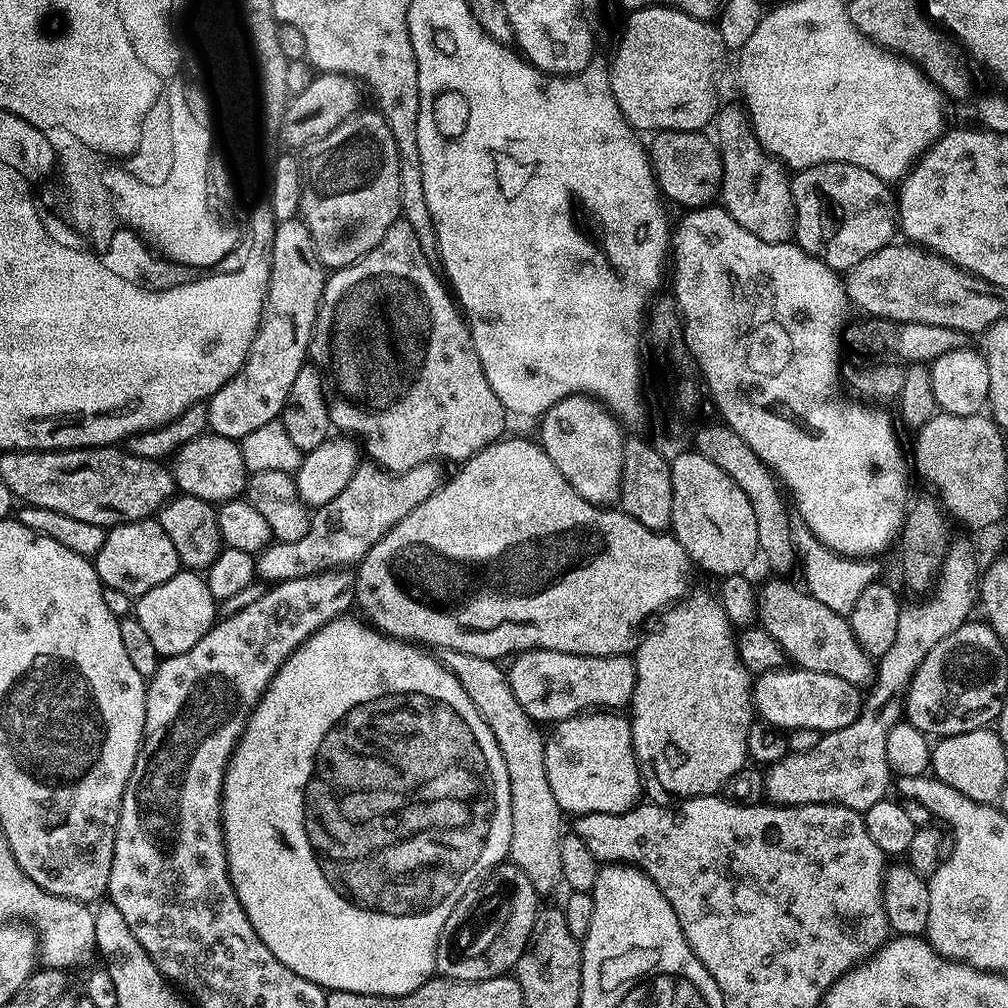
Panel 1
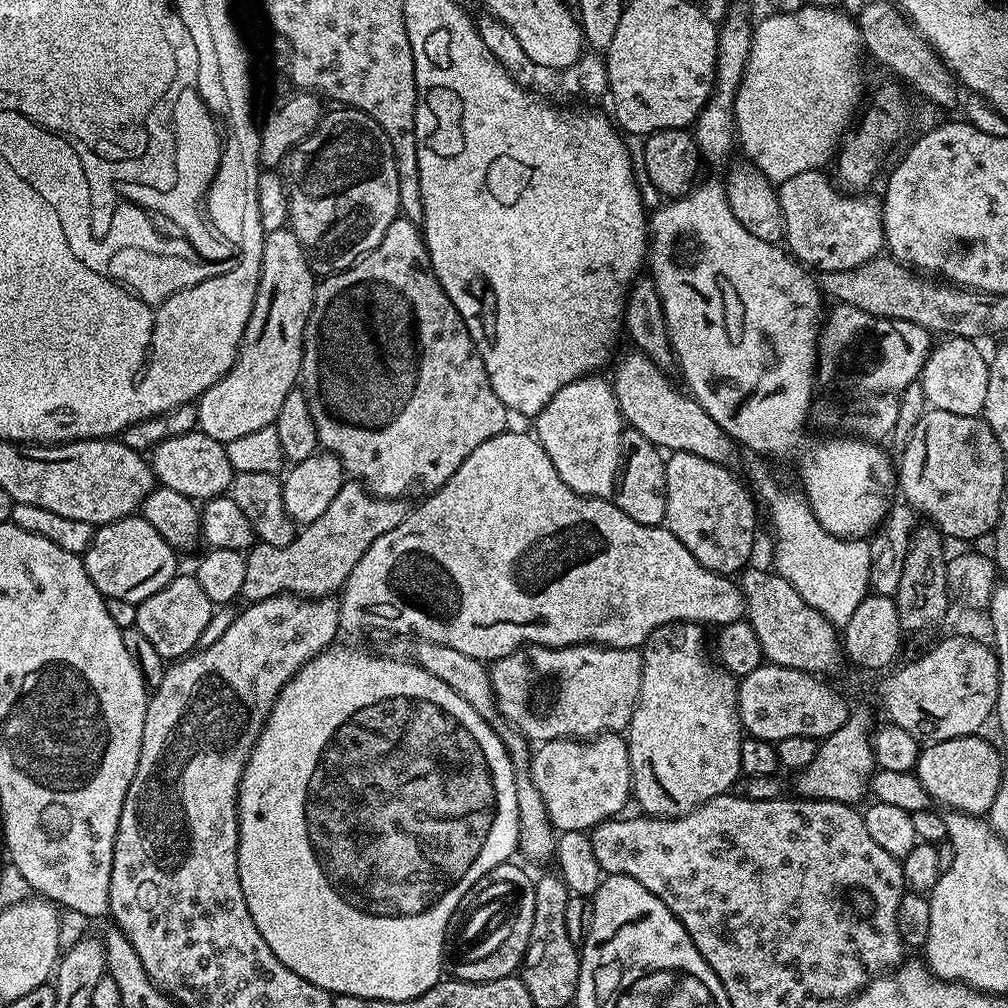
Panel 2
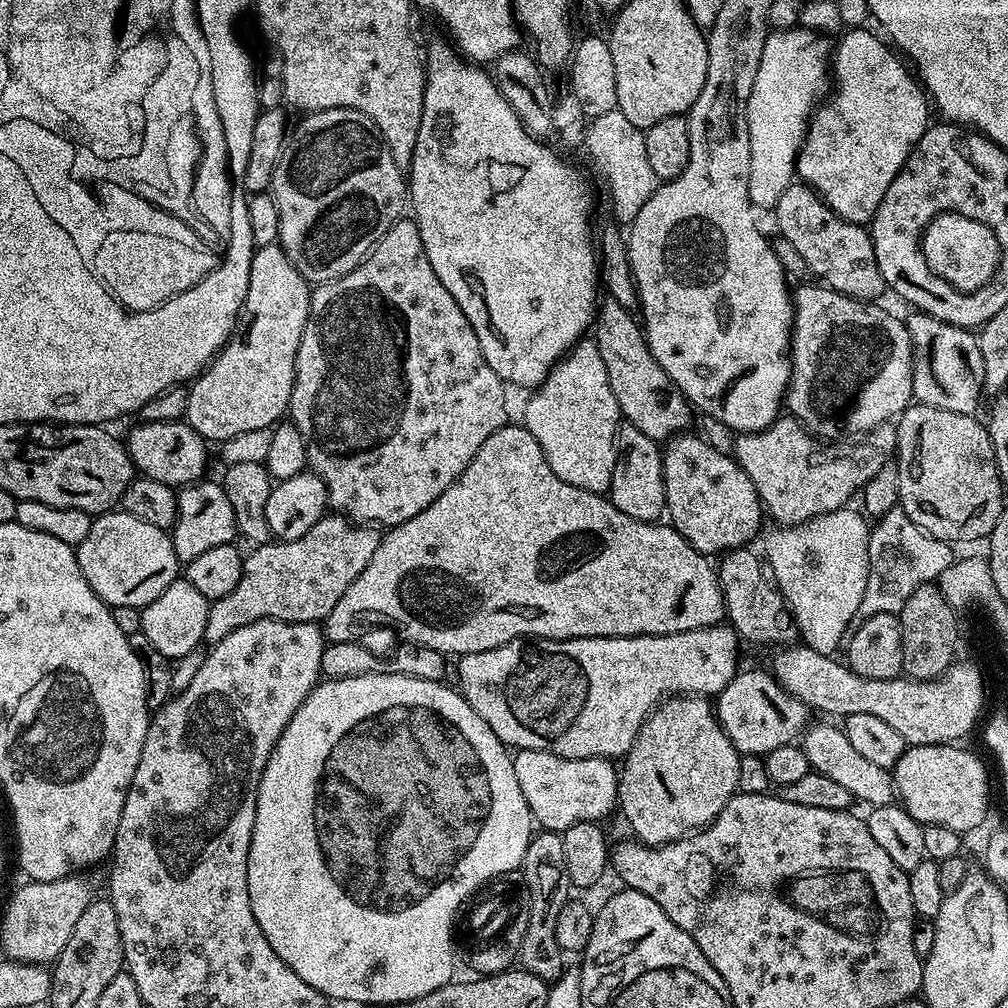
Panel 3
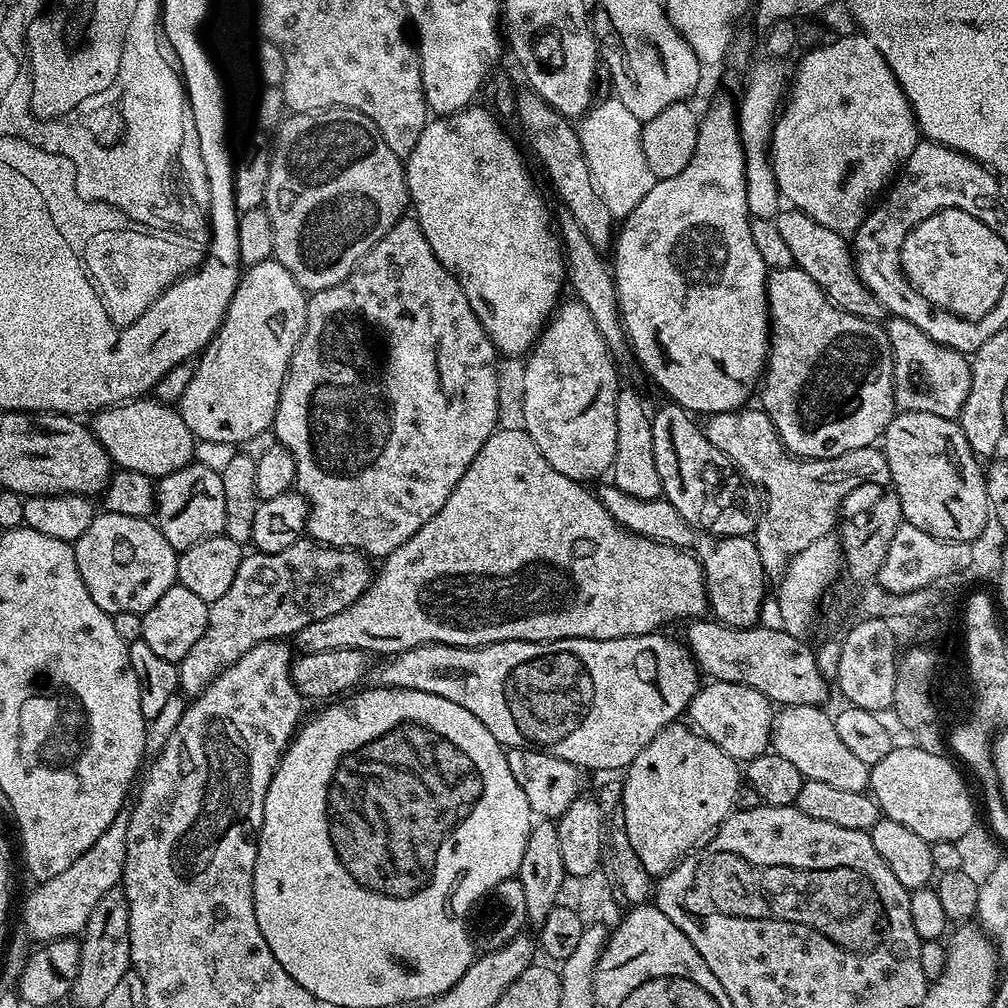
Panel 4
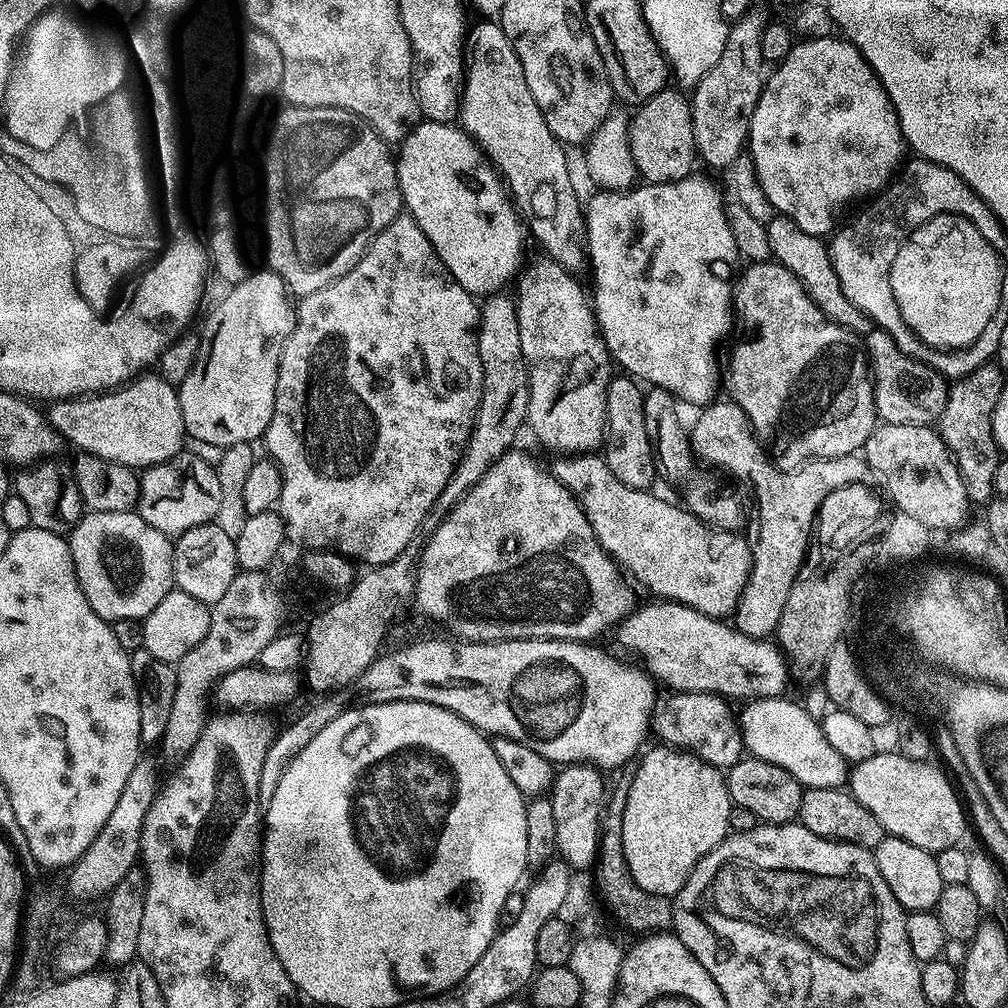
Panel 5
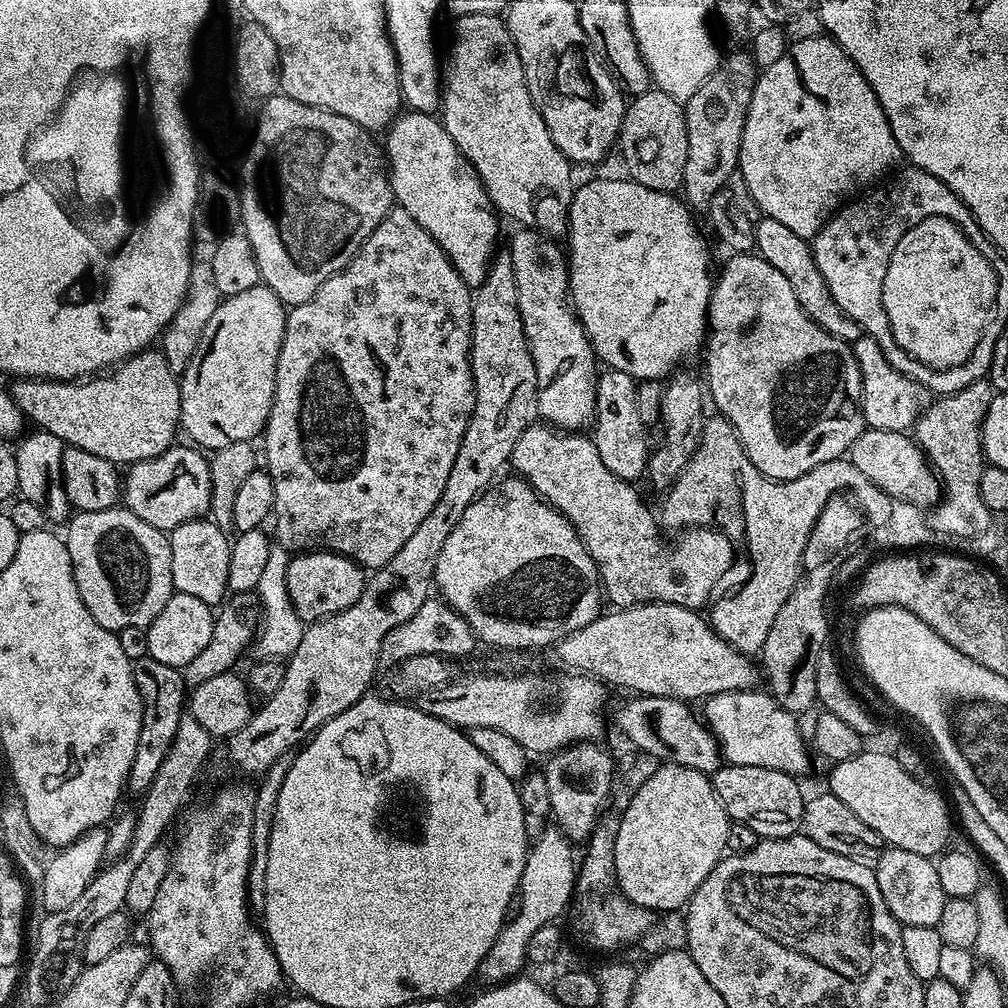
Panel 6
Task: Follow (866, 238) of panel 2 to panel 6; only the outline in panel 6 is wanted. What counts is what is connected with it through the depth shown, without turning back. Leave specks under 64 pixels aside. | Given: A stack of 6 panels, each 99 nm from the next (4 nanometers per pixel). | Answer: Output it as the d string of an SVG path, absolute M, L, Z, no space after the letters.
M768 216L755 221L755 234L755 251L766 262L770 262L774 270L779 270L786 277L786 282L790 282L790 290L794 290L794 298L798 298L802 310L815 324L834 334L834 338L849 342L854 342L862 335L858 322L854 322L854 318L850 318L850 314L846 314L842 306L834 302L830 288L826 286L826 280L822 278L822 272L814 262L812 246L807 239L799 237L789 227Z

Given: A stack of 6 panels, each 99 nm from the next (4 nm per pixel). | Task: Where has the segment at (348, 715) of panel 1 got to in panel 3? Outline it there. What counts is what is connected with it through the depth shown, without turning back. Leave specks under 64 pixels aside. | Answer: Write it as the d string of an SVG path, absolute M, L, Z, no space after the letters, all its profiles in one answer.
M371 672L370 674L358 674L350 678L338 678L337 680L321 679L309 693L308 697L298 706L298 710L278 738L266 766L262 770L262 778L258 782L258 802L254 814L254 834L250 842L250 854L248 855L248 889L250 890L250 910L254 910L254 918L258 926L262 926L262 934L266 934L266 942L274 946L274 954L302 978L314 990L318 990L329 1001L349 1000L352 1004L396 1004L403 1006L408 1000L417 1000L434 990L438 990L443 984L449 983L452 976L452 952L454 956L454 925L456 917L465 900L476 889L498 876L506 876L517 871L524 863L526 846L534 835L534 821L532 812L526 806L526 798L522 798L522 789L518 786L518 778L514 778L514 766L512 765L513 753L497 738L494 730L478 718L478 714L464 701L463 696L455 687L447 688L440 680L427 680L426 678L410 678L406 674L390 674L389 672Z

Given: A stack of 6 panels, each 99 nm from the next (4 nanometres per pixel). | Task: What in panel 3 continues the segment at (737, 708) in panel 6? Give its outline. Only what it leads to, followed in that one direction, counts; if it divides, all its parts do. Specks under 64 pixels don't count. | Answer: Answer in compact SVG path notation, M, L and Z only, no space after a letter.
M813 723L802 736L802 747L808 759L809 769L826 774L826 778L830 778L833 782L840 783L846 790L850 790L853 801L860 803L861 800L862 803L868 804L867 806L872 808L893 803L893 773L882 766L874 766L874 762L862 758L862 754L858 754L858 750L854 750L854 746L850 746L843 727L836 725L835 728L832 724L815 724Z

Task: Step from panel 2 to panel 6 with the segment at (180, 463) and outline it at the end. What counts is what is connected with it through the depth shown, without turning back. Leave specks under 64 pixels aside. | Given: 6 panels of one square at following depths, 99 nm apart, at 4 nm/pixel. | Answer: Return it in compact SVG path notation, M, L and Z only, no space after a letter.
M159 350L138 352L135 356L129 356L127 360L115 365L107 374L97 374L91 378L81 379L79 382L74 380L33 380L31 378L20 378L13 384L16 385L11 385L10 388L12 399L16 401L16 405L24 412L25 417L31 423L32 420L36 423L33 425L37 429L54 434L54 438L58 438L66 446L90 450L90 454L98 454L98 458L106 458L111 464L131 466L137 464L139 460L154 458L158 454L165 452L167 448L173 447L174 441L177 439L178 429L180 428L180 381L177 373L170 370L163 352Z

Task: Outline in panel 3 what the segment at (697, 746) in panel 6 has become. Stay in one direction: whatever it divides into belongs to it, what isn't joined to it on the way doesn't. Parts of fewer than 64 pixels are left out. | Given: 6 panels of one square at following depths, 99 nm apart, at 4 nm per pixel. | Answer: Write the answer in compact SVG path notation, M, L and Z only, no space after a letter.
M768 670L737 671L736 677L715 697L714 711L732 745L745 756L765 757L770 750L793 743L810 724L808 705L790 695Z

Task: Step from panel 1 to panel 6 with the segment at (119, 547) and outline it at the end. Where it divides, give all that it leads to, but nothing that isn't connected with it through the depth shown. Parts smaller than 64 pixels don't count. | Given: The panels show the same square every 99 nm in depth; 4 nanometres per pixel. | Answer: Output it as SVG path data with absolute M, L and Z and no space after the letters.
M124 506L76 512L66 527L74 582L86 610L94 614L94 622L114 633L126 630L126 626L147 628L152 624L174 591L168 536Z

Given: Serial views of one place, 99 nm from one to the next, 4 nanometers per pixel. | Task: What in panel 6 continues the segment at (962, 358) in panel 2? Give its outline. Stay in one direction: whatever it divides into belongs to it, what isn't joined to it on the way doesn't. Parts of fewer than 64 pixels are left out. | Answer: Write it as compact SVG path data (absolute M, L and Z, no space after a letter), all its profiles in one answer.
M860 335L852 344L852 353L862 374L865 425L874 430L903 433L915 429L916 419L931 406L933 393L929 392L926 386L922 386L922 382L894 370L886 354L882 354L882 346L878 346L878 342L874 342L874 338L870 335Z

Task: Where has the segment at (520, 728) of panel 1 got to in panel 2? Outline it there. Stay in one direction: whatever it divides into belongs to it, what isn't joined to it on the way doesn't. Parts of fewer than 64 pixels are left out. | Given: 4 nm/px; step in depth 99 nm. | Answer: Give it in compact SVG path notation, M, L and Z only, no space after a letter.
M415 638L409 639L405 644L408 645L402 652L403 659L409 664L416 664L422 670L426 670L426 674L434 674L434 678L442 678L442 682L446 682L450 690L466 698L466 702L470 702L470 706L474 706L480 717L499 734L504 749L508 751L508 757L512 759L512 769L516 772L519 855L529 856L532 860L551 861L556 850L557 833L546 812L546 802L542 802L542 794L538 794L538 786L534 786L532 781L530 765L533 749L524 735L516 731L496 708L496 695L492 689L492 673L489 665L478 658L470 658L470 654L461 654L458 650L454 650L454 646L442 646L438 642L426 642Z

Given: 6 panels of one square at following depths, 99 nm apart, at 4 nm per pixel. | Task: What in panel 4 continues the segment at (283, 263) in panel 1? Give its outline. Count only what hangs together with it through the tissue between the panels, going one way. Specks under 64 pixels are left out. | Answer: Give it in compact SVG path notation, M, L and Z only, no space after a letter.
M276 259L258 262L258 266L244 268L234 298L226 310L220 329L199 353L195 361L194 378L182 394L178 411L197 441L226 442L241 446L254 434L271 429L284 380L288 376L290 358L298 346L306 326L308 296L298 286L294 274Z

